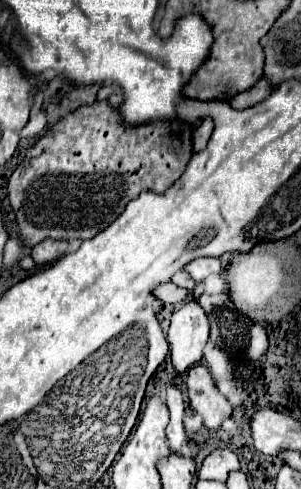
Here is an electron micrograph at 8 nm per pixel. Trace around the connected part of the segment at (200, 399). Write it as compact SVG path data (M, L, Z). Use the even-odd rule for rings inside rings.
M197 364L187 372L187 394L191 408L203 416L203 424L209 430L219 430L223 420L233 414L233 406L217 390L209 370L203 364Z

